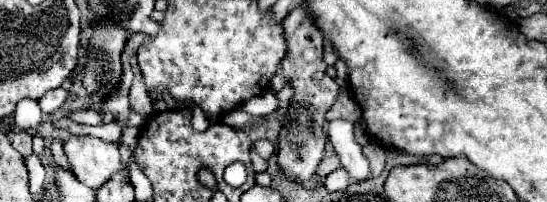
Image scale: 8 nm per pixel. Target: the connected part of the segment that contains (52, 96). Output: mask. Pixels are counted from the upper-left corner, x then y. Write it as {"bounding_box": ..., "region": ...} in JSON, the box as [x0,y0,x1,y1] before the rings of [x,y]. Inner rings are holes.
{"bounding_box":[39,88,67,116],"region":[[[55,88],[55,90],[49,90],[41,100],[39,100],[39,106],[41,106],[41,112],[45,116],[53,114],[67,98],[67,90],[65,88]]]}

